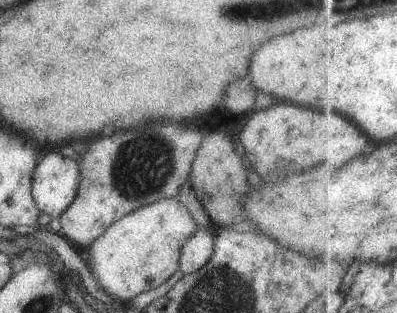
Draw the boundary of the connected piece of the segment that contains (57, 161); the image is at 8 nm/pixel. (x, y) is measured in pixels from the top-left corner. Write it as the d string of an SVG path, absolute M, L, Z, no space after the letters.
M58 151L42 154L39 163L36 165L32 181L32 198L41 213L48 214L53 218L60 218L62 213L76 199L78 185L80 184L80 167L75 158L67 158Z

